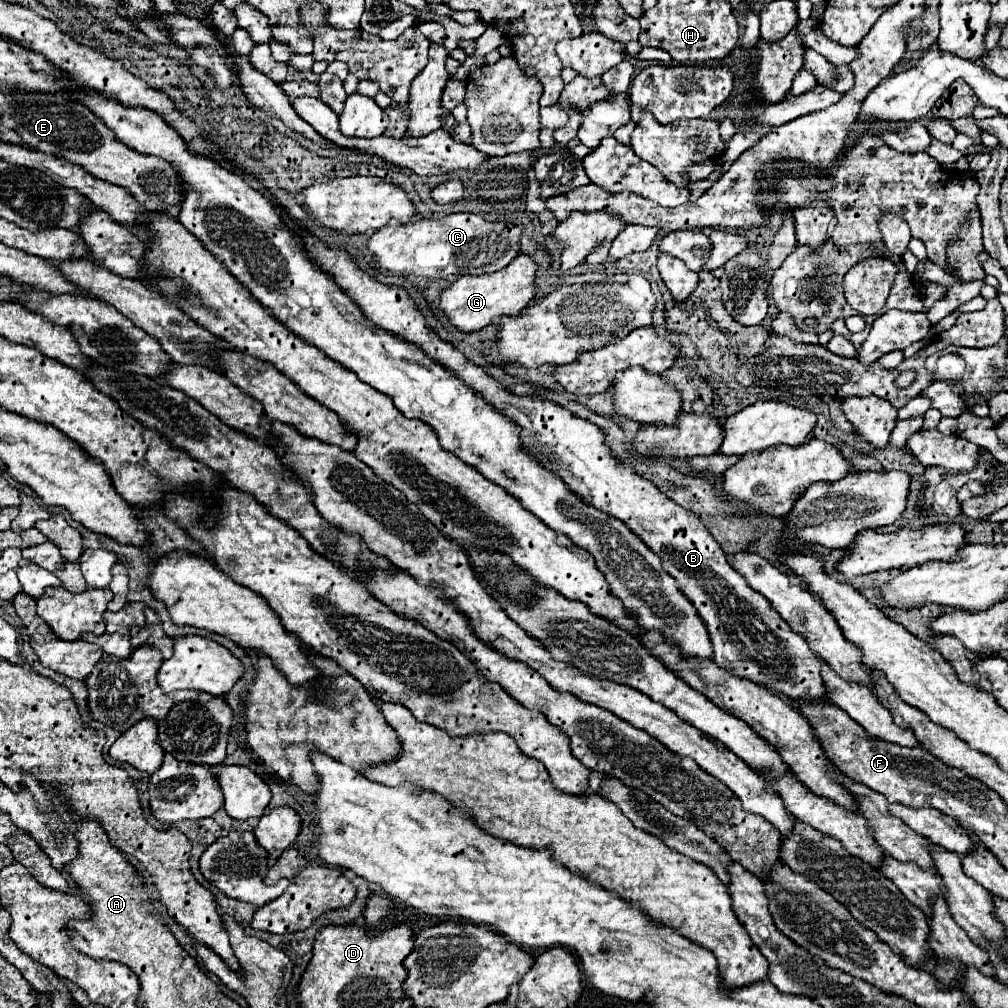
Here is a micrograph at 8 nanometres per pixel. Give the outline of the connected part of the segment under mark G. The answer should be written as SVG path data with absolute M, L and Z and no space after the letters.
M518 255L506 269L500 269L498 273L478 277L464 275L440 293L440 309L446 313L452 325L466 333L478 331L504 315L516 317L536 297L536 271L538 265L530 255Z

